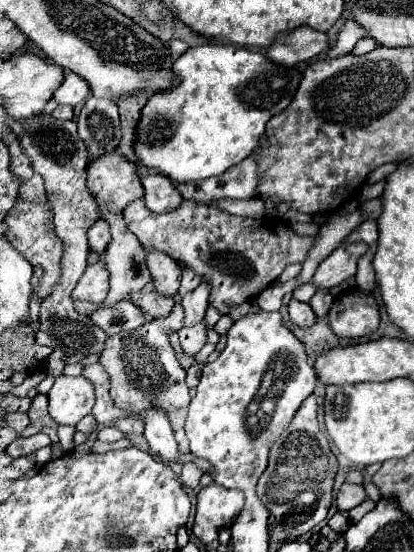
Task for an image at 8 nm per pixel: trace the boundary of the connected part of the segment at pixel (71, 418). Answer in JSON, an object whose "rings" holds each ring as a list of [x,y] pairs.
{"rings":[[[59,375],[49,391],[49,415],[55,423],[75,425],[95,403],[93,385],[85,377],[67,377]]]}

